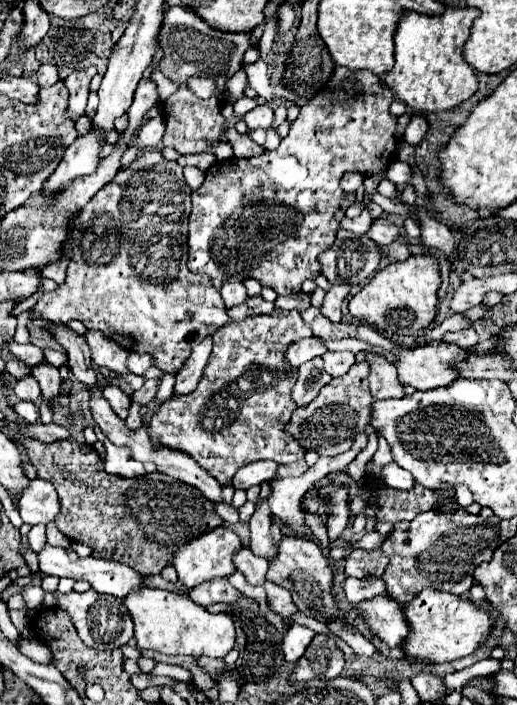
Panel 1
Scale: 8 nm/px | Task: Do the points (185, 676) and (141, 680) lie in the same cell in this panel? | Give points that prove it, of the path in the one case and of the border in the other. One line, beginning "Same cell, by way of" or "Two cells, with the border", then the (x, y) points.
Two cells, with the border (151, 673), (155, 676), (171, 677), (176, 679), (178, 682)

